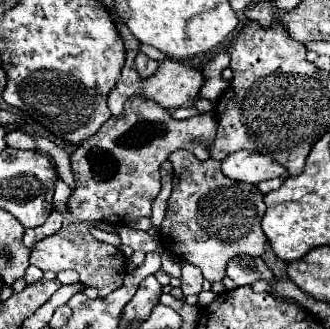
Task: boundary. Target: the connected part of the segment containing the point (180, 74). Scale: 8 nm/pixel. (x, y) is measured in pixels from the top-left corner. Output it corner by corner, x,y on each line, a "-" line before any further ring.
117,23
117,29
119,29
119,33
121,33
121,39
123,39
125,47
127,47
127,61
125,61
121,79
117,81
115,89
113,89
111,95
109,95
109,109
111,109
113,115
119,115
119,113
123,111
123,103
125,103
129,97
135,97
135,95
143,95
143,97
155,101
157,105
167,107
169,111
179,109
179,107
185,107
185,105
191,105
191,103
197,99
199,89
201,89
201,85
203,85
203,75
201,75
199,69
189,67
189,65
183,65
183,63
173,61
173,59
165,59
165,61
159,65
159,69
157,69
151,77
145,77
145,79
143,79
143,77
137,73
135,63
133,63
133,59
135,59
135,55
137,55
137,39
131,35
131,31
129,31
125,25

